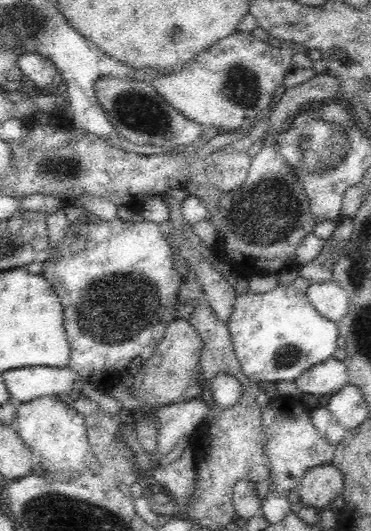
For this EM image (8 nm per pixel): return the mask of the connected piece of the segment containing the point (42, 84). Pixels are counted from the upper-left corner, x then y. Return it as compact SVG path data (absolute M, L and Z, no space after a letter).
M27 52L23 56L18 56L17 66L25 75L27 80L31 80L37 88L51 90L59 80L59 74L53 62L36 52Z

